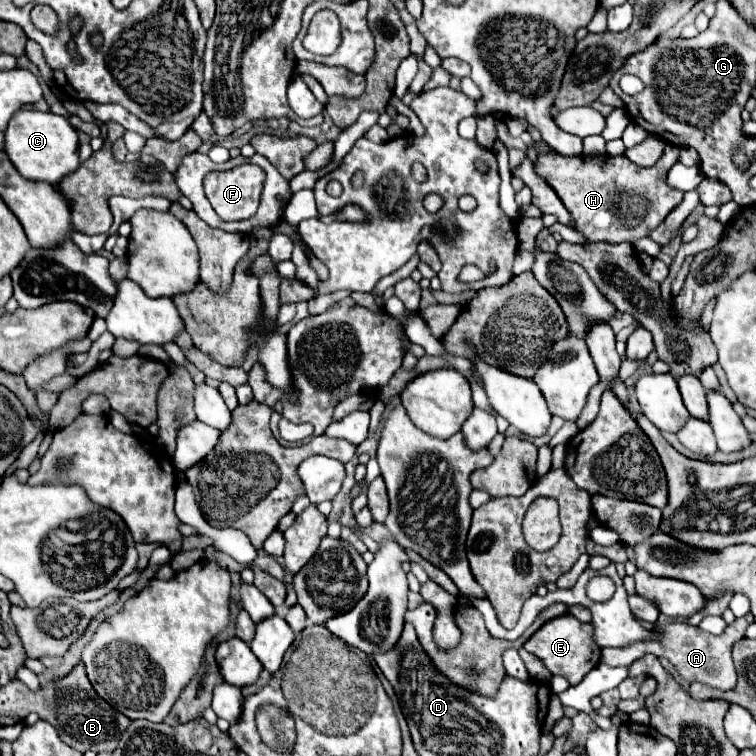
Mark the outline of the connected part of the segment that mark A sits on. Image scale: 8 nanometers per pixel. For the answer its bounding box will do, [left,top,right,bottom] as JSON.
[602,612,754,690]

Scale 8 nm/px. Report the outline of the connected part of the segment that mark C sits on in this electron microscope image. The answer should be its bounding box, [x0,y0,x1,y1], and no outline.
[4,110,78,184]

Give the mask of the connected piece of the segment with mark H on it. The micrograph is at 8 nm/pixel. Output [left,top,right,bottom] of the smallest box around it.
[534,144,684,244]

